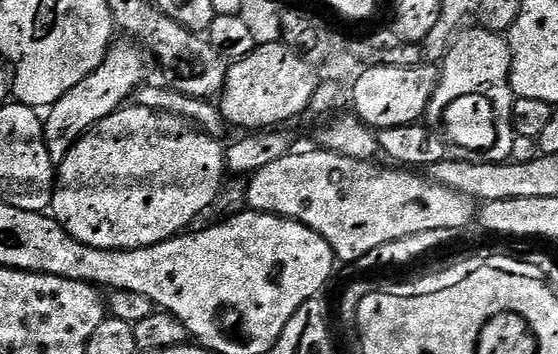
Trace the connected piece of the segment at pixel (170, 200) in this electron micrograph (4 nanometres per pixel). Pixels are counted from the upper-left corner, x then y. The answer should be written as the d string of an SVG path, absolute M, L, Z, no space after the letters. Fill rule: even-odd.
M123 106L84 132L57 165L52 215L72 238L104 250L147 248L171 240L193 225L190 223L222 188L222 176L227 175L226 153L223 145L214 140L213 135L195 130L169 112Z

